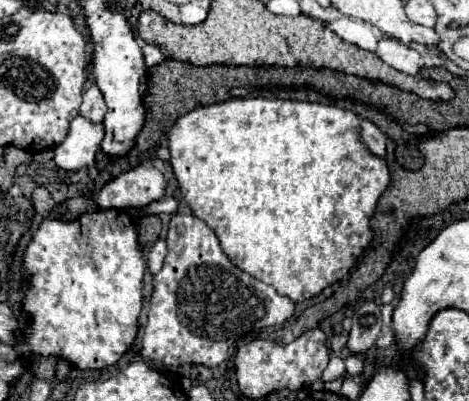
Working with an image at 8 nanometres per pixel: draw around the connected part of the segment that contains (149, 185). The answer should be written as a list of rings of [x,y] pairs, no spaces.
[[[137,166],[119,178],[107,182],[97,194],[99,208],[143,208],[149,202],[161,200],[167,182],[157,168]]]

